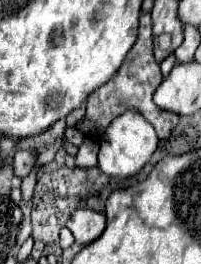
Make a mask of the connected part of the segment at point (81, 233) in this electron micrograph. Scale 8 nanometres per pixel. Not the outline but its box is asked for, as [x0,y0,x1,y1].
[67,208,105,246]

